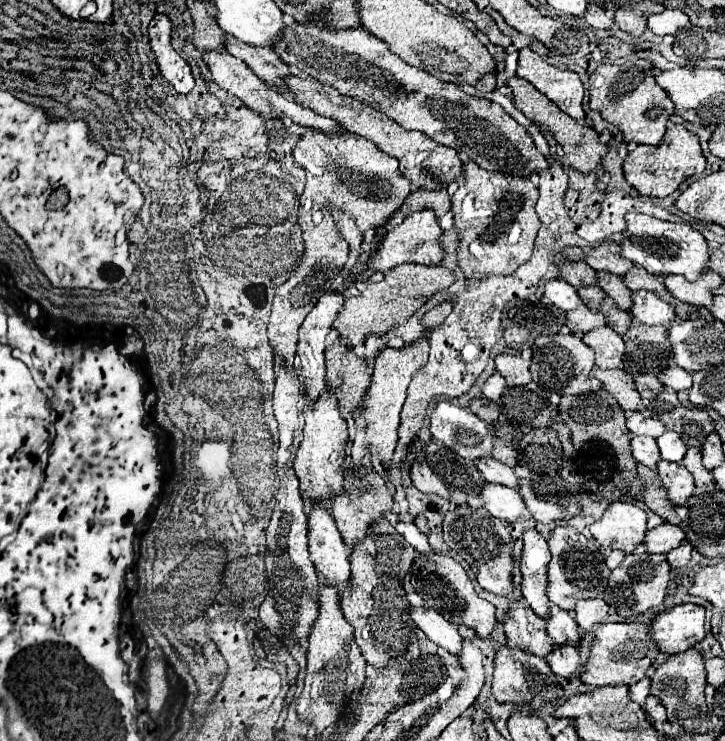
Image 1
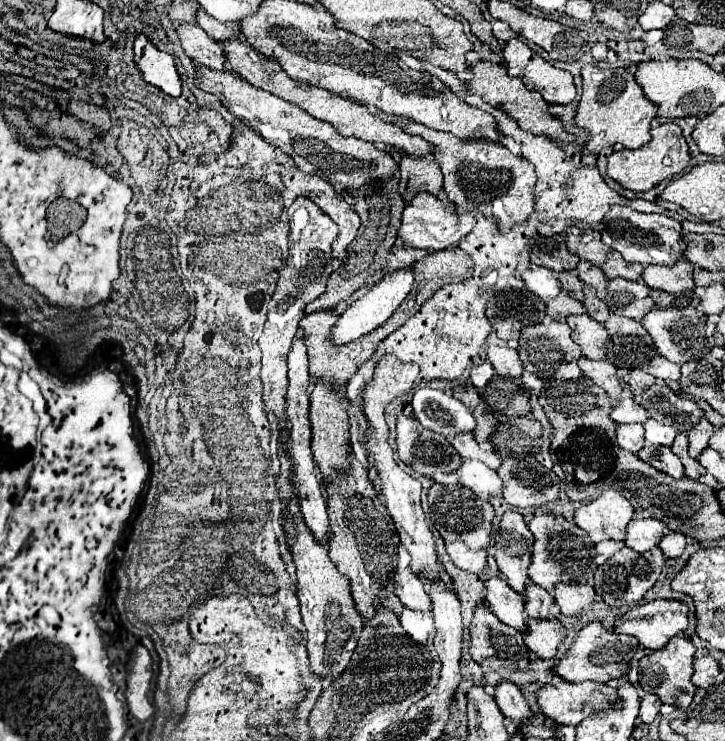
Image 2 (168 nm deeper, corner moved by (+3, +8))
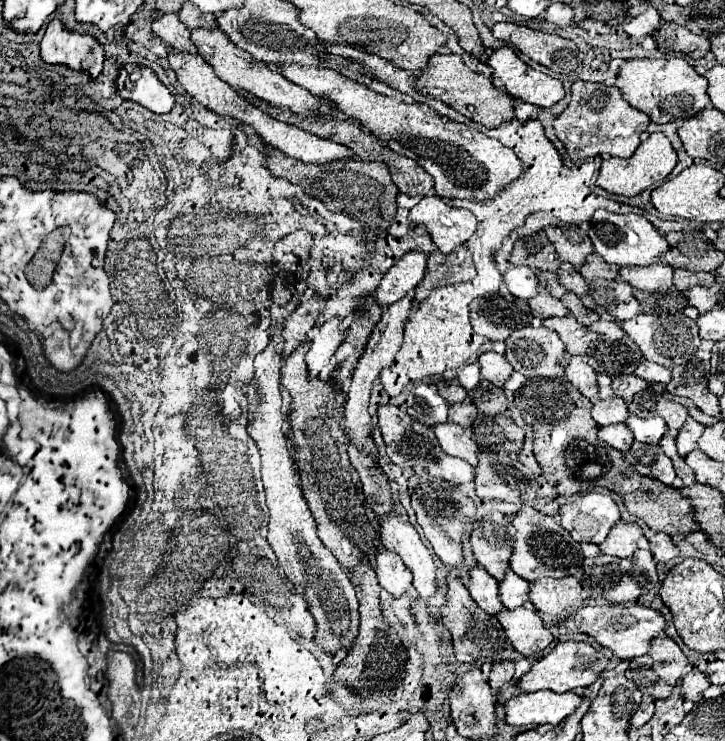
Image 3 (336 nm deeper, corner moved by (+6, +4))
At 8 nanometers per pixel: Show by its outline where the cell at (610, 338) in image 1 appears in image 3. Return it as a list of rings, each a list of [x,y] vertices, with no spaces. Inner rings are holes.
[[[564,316],[564,318],[548,318],[544,320],[546,328],[552,328],[558,332],[560,340],[566,344],[566,350],[574,356],[584,356],[588,346],[594,342],[596,334],[590,332],[586,326],[578,324],[574,316]]]

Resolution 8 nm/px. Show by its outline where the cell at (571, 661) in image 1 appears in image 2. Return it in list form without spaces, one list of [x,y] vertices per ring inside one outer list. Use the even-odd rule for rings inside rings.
[[[527,618],[525,646],[539,658],[555,658],[565,640],[565,628],[557,618]]]

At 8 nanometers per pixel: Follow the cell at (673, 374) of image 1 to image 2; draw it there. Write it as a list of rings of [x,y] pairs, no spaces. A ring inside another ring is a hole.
[[[655,356],[651,362],[649,362],[649,368],[647,368],[649,374],[653,374],[655,378],[659,380],[679,380],[681,372],[679,372],[679,366],[665,360],[663,356]]]

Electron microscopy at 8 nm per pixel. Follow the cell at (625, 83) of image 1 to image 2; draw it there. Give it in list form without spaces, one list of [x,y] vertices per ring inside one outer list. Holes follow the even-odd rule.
[[[583,66],[583,94],[575,110],[573,124],[589,132],[589,136],[603,136],[601,146],[615,146],[621,144],[623,148],[641,148],[651,140],[651,120],[657,114],[657,106],[645,100],[641,86],[635,82],[633,74],[625,68],[597,68],[597,66]]]

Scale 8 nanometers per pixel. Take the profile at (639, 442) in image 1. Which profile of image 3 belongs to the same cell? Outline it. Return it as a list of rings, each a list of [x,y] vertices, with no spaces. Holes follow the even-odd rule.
[[[614,424],[614,426],[604,426],[598,430],[598,438],[606,444],[610,444],[612,448],[620,450],[622,454],[626,454],[632,446],[634,436],[630,436],[630,428],[626,428],[626,424]]]

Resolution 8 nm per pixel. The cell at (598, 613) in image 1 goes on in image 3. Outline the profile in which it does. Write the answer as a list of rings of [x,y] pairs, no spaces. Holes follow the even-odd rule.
[[[566,576],[560,580],[540,578],[532,584],[530,600],[534,602],[534,606],[540,612],[560,616],[562,612],[566,612],[570,608],[582,606],[582,602],[584,602],[582,584],[572,576]]]

